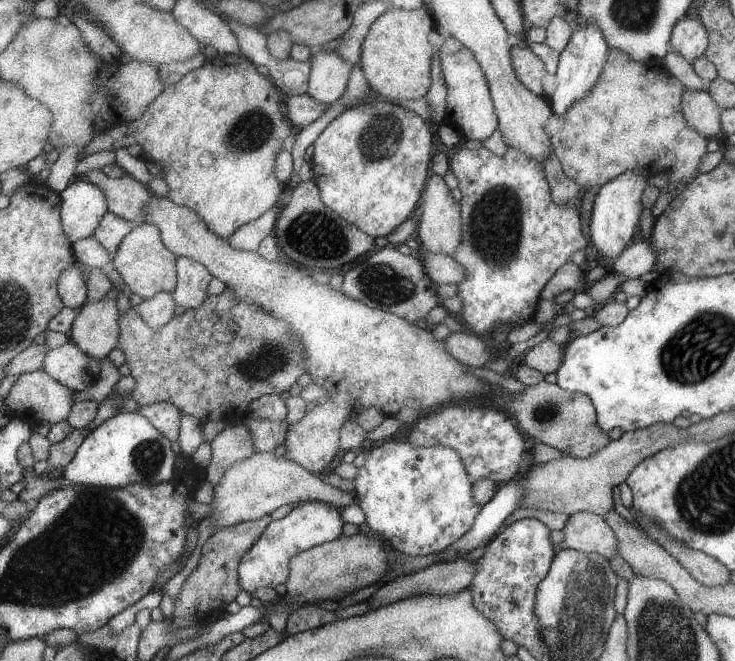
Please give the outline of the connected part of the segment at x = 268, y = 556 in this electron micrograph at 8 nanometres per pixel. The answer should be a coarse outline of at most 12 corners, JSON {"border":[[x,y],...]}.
{"border":[[297,504],[268,524],[238,568],[251,594],[289,576],[298,552],[342,535],[341,510]]}

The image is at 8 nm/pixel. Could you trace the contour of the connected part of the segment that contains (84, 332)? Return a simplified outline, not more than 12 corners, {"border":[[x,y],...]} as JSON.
{"border":[[118,291],[85,303],[68,332],[98,362],[118,344]]}

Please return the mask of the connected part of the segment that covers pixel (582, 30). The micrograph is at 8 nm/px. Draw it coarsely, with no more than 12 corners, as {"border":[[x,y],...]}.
{"border":[[573,21],[560,53],[556,114],[598,85],[610,46],[597,23]]}

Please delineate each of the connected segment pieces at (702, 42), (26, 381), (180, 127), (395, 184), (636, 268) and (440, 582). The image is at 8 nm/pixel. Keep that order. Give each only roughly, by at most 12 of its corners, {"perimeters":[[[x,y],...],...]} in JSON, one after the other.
{"perimeters":[[[698,17],[675,25],[670,50],[690,63],[706,54],[710,34]],[[44,369],[20,375],[5,399],[12,418],[67,420],[74,393]],[[207,58],[84,155],[138,144],[229,240],[278,202],[284,94]],[[370,97],[313,146],[324,204],[387,237],[416,208],[432,132]],[[638,238],[615,261],[613,271],[638,279],[654,270],[657,251]],[[459,557],[400,575],[374,592],[373,609],[412,596],[450,597],[472,581]]]}

